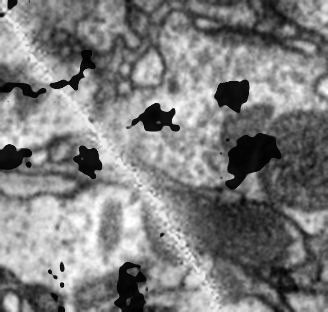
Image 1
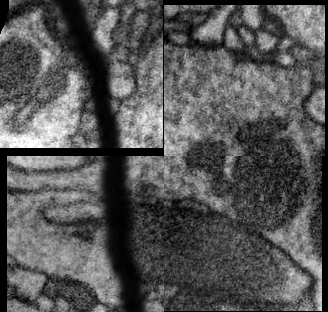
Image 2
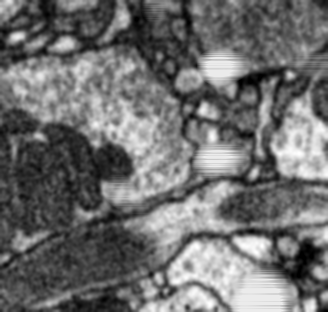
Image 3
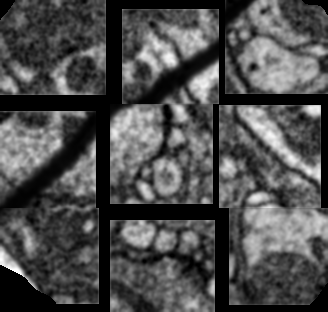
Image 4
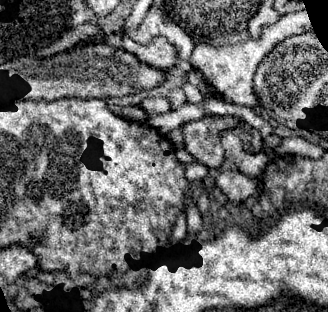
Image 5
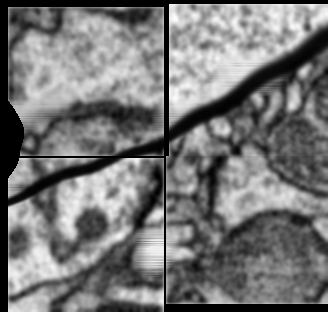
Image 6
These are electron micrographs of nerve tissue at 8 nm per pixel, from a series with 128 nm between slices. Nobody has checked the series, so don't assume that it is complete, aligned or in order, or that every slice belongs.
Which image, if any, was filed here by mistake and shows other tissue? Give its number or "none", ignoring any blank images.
none

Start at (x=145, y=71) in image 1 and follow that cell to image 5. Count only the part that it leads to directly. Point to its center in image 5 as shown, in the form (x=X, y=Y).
(x=236, y=187)

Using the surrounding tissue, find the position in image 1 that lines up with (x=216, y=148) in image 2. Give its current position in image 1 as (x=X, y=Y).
(x=235, y=133)

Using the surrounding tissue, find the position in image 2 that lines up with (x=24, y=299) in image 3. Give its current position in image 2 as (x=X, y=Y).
(x=274, y=303)

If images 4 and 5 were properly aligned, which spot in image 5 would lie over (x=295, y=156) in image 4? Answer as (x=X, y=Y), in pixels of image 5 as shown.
(x=241, y=26)

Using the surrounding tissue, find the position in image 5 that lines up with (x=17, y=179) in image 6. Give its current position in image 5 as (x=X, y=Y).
(x=18, y=224)

